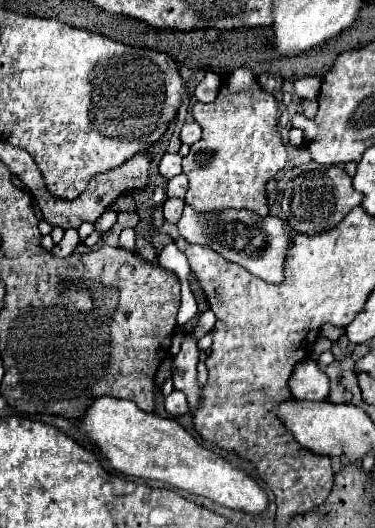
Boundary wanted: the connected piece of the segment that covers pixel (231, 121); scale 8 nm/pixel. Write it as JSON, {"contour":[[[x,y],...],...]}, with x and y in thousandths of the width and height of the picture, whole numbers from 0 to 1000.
{"contour":[[[656,129],[624,133],[592,152],[565,197],[523,197],[512,205],[517,227],[539,239],[539,261],[507,277],[507,292],[485,307],[485,322],[507,341],[496,386],[533,402],[656,394],[709,409],[709,345],[725,341],[768,303],[763,277],[736,250],[736,186],[704,174],[688,152],[661,136],[667,133]]]}

